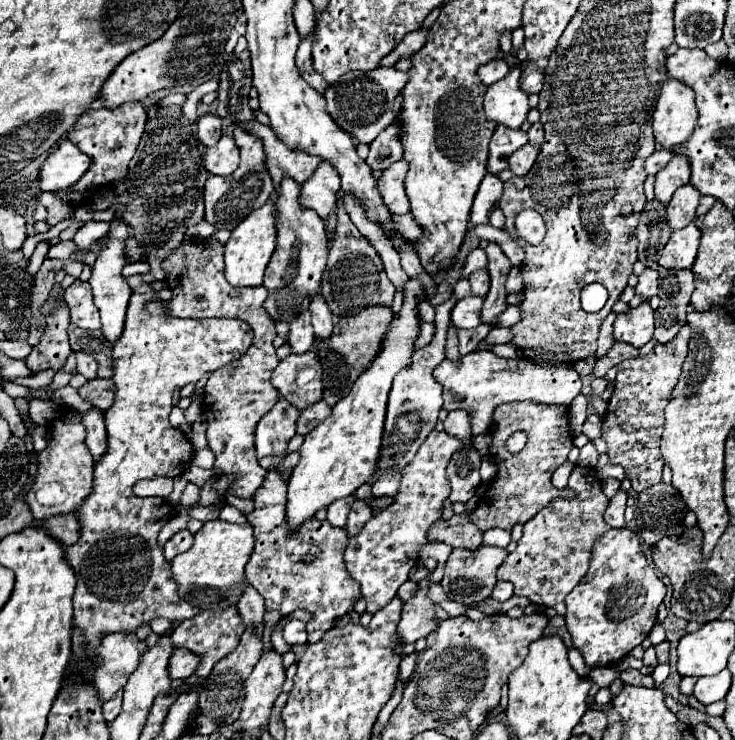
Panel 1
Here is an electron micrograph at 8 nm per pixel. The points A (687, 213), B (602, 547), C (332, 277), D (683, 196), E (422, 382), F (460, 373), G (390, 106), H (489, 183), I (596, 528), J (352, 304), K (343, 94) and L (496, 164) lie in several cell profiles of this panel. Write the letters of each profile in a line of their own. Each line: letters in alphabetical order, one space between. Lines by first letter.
A D
B
C J
E
F
G K
H
I
L

